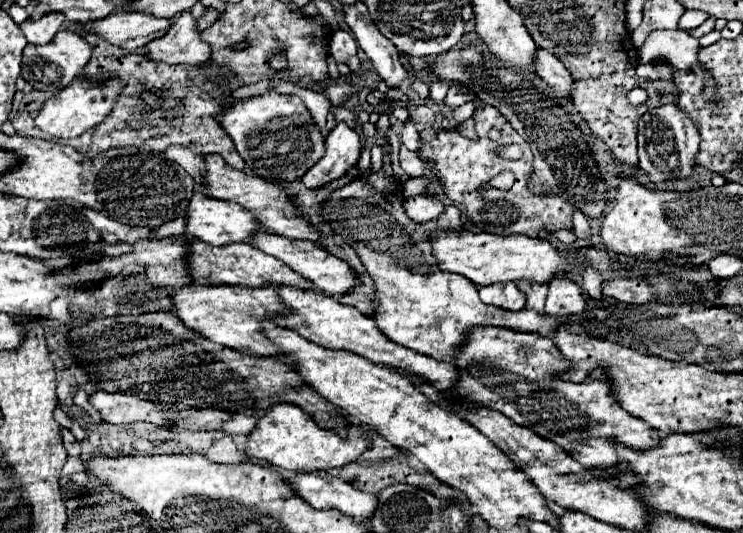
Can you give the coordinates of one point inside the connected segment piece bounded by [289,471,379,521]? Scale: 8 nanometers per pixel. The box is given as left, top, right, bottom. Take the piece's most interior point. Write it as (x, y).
(320, 489)

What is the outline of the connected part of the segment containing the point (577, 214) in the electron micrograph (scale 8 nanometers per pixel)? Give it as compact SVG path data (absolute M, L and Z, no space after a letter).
M575 208L573 209L573 232L580 239L592 239L593 237L587 217L579 209Z

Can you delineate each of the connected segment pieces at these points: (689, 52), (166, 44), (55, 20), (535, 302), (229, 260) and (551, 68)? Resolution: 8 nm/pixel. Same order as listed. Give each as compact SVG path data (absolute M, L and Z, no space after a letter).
M653 31L639 49L639 61L667 63L675 69L697 69L699 41L687 31Z
M181 13L175 19L173 29L157 41L149 45L149 59L159 63L185 63L185 65L201 65L211 59L209 45L199 37L197 19L191 13Z
M49 13L41 17L39 21L27 19L19 27L31 45L47 45L55 37L55 33L61 29L63 23L65 23L65 17L61 17L61 13Z
M519 281L517 287L529 297L529 305L527 309L535 309L535 311L543 311L545 305L545 297L547 297L547 281L545 283L535 283L535 281Z
M193 239L191 241L191 255L187 259L189 271L193 275L193 283L197 285L245 285L245 287L297 287L297 289L315 289L315 285L295 273L291 267L287 267L283 261L265 255L261 249L255 249L253 245L223 245L213 247L205 245L203 241Z
M537 47L537 53L535 53L535 69L537 69L535 73L551 89L555 89L557 95L571 97L571 77L569 77L569 71L559 63L559 59L553 53Z

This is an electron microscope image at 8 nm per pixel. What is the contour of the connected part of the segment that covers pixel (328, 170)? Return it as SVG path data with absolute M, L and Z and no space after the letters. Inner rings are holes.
M337 123L337 127L325 139L327 151L321 161L305 177L301 183L307 189L319 189L339 177L343 177L351 167L357 165L361 155L361 137L347 127L347 123Z

